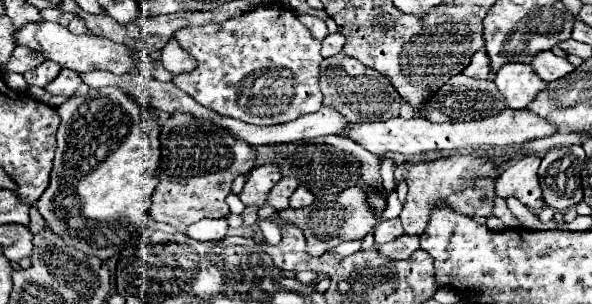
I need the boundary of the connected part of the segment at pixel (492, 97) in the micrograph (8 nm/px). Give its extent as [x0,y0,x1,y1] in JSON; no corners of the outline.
[420,74,504,122]

